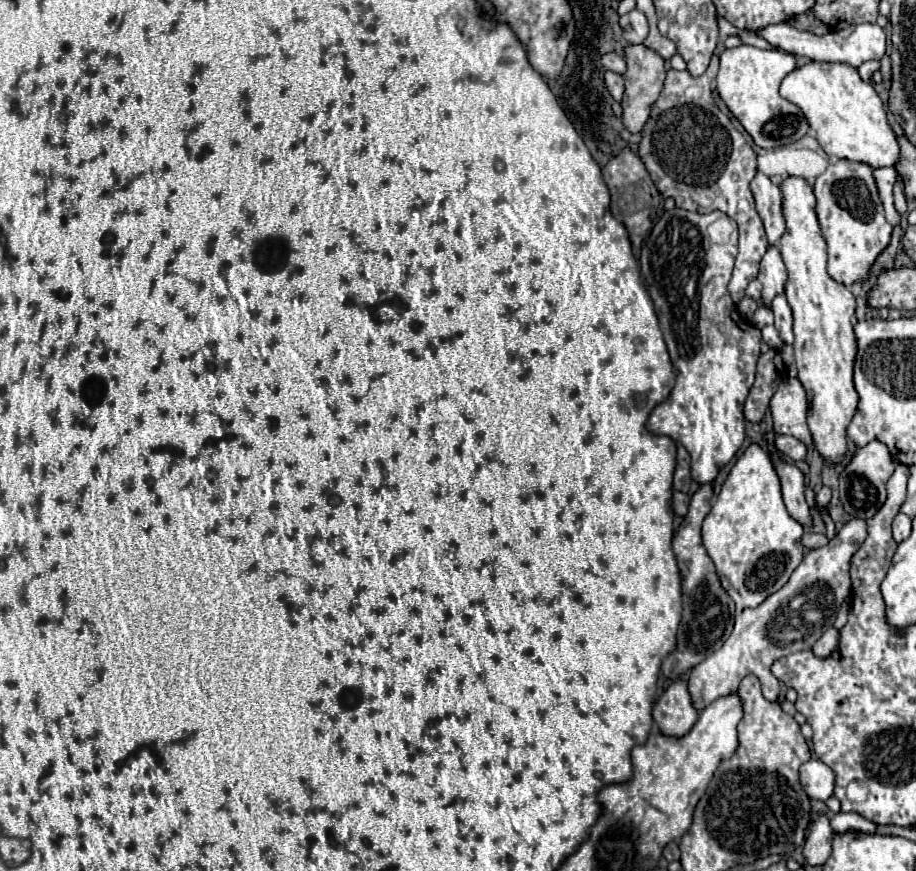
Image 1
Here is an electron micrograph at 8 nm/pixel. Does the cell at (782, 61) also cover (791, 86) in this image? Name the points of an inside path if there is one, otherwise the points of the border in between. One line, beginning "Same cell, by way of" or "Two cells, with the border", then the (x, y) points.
Two cells, with the border (798, 67), (790, 71), (790, 74), (787, 74), (785, 79), (782, 79), (779, 92), (786, 101), (797, 105), (805, 115), (806, 121), (809, 122)

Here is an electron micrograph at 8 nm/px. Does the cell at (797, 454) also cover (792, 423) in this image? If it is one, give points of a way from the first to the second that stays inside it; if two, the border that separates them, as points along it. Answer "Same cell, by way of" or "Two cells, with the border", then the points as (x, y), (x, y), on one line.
Two cells, with the border (775, 436), (794, 436), (795, 438), (797, 438), (797, 440), (801, 440), (801, 442), (804, 442), (806, 445), (809, 446)

